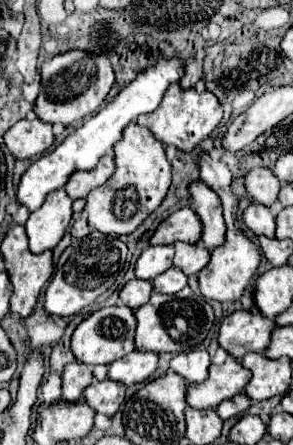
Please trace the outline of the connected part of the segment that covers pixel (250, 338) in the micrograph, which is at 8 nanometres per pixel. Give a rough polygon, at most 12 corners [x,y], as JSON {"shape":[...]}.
{"shape":[[250,311],[224,317],[218,343],[234,359],[262,353],[274,321]]}

